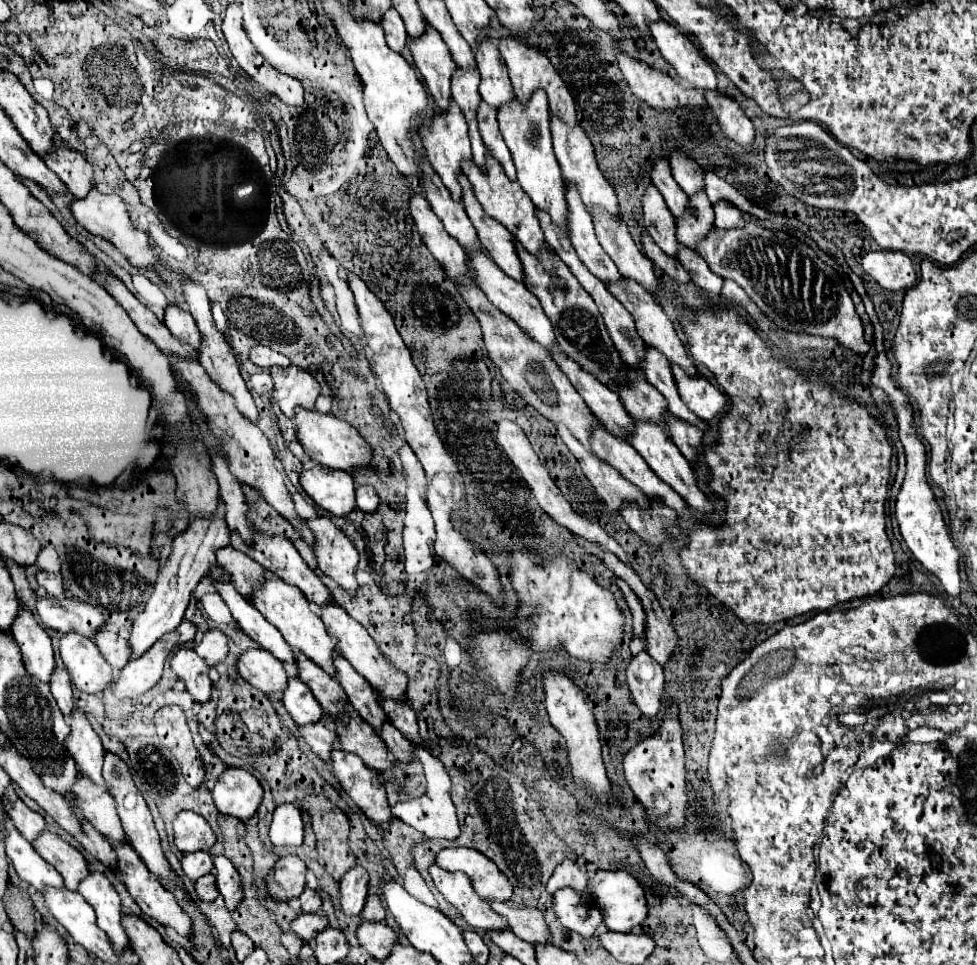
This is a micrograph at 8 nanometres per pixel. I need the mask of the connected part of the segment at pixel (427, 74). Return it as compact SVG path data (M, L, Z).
M428 25L426 37L422 37L422 41L408 39L408 45L436 105L440 111L446 111L450 107L450 79L458 69L446 43L442 41L440 33Z

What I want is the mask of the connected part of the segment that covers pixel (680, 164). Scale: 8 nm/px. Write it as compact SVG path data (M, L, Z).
M672 153L670 165L672 165L674 181L684 189L686 195L692 197L704 191L704 171L694 161L690 161L688 157L682 157L682 153Z

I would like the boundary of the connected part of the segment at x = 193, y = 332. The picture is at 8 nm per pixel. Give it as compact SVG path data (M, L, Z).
M168 305L164 325L176 339L180 339L180 343L190 345L194 351L200 349L200 331L188 311L180 309L178 305Z

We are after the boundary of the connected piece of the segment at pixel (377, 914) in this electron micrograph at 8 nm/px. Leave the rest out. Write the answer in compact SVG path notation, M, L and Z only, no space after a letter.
M368 895L366 905L362 909L362 919L364 921L384 921L384 907L378 895Z

